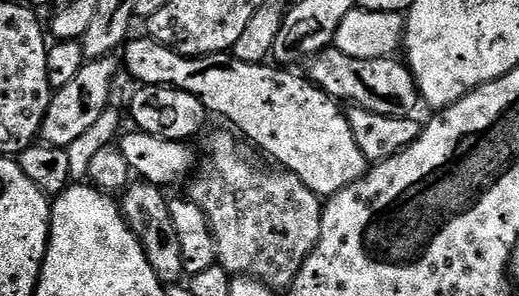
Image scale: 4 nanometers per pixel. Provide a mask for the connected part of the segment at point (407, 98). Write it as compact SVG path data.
M336 47L313 56L307 65L307 79L337 102L345 102L357 108L365 108L374 114L393 118L408 118L413 115L416 104L421 103L420 91L412 70L407 63L396 58L350 58Z

